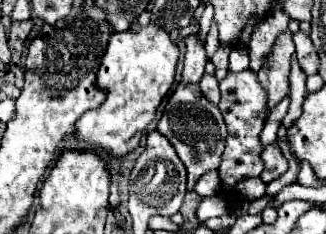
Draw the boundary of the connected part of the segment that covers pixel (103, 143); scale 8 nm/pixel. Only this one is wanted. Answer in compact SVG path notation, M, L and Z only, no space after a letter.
M134 20L134 26L130 26L130 32L114 32L110 36L106 54L102 58L102 66L98 70L98 86L106 92L106 100L98 108L84 112L82 118L76 122L76 136L82 142L94 148L108 148L114 156L126 156L138 146L142 132L154 120L162 98L170 92L174 84L174 74L178 64L178 46L170 40L170 34L164 28L158 28L154 22L140 26L138 20Z

